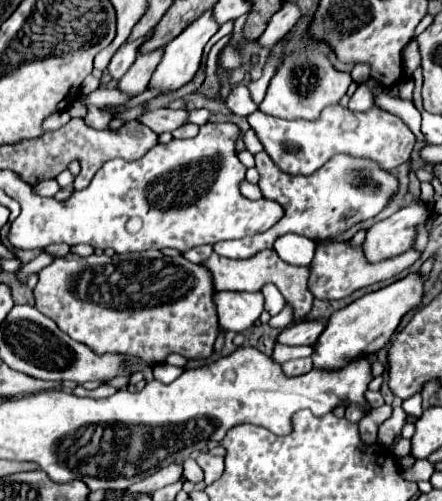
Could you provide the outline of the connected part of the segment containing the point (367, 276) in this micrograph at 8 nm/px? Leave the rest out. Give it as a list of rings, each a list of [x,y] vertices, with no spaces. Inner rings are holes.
[[[337,240],[319,242],[317,250],[315,250],[315,258],[309,264],[309,290],[319,300],[339,300],[359,288],[365,288],[369,284],[397,276],[401,270],[409,268],[417,260],[417,256],[419,256],[419,252],[415,252],[411,248],[409,252],[399,254],[395,258],[387,258],[381,262],[369,262],[363,252],[363,246],[351,246],[351,242],[337,242]],[[391,260],[393,260],[395,270],[391,270]]]

